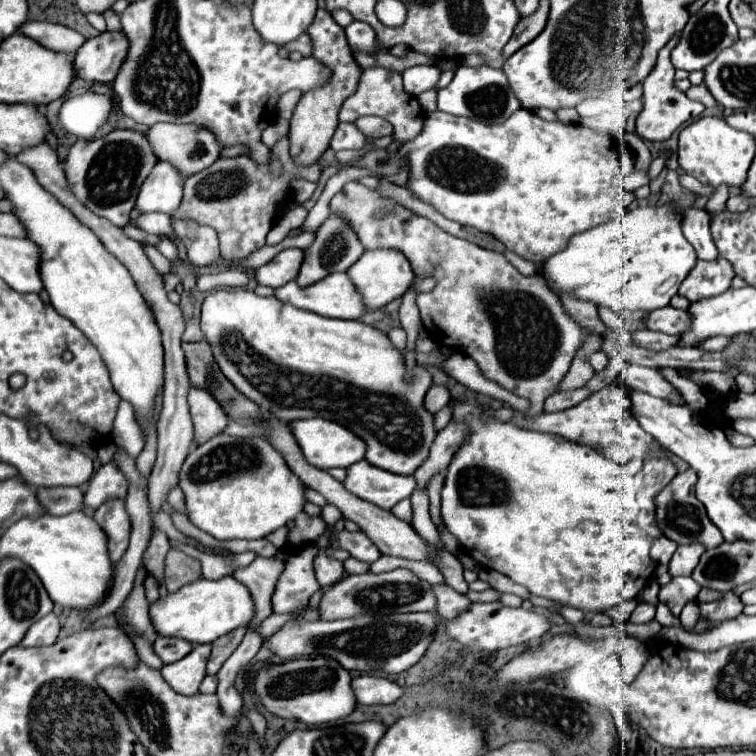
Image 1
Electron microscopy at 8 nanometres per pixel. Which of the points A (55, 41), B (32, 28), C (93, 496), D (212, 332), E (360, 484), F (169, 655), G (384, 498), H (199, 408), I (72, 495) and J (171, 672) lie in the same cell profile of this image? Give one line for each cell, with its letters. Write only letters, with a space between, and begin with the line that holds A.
A B
C
D
E G
F
H
I
J

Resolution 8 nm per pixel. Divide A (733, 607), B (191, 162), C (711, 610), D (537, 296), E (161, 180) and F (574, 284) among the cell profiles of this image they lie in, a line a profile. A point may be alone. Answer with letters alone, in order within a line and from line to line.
A C
B
D
E
F

